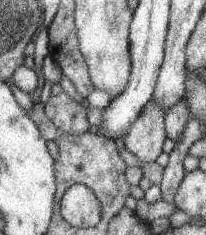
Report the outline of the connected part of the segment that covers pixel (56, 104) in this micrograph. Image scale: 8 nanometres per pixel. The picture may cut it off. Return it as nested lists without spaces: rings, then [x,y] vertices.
[[[61,91],[57,96],[51,96],[45,104],[45,114],[50,118],[51,122],[63,133],[72,135],[82,135],[90,130],[90,122],[86,118],[86,109],[78,100],[74,100],[70,94]]]

